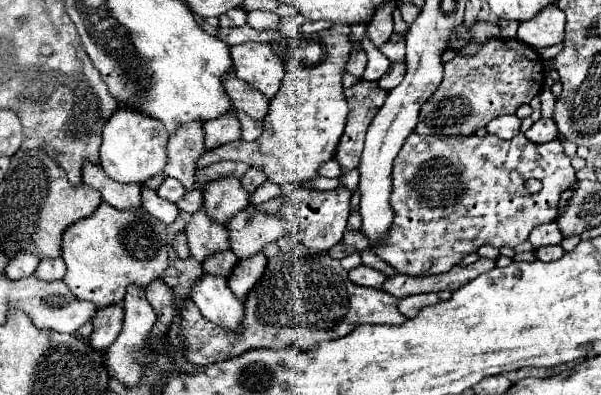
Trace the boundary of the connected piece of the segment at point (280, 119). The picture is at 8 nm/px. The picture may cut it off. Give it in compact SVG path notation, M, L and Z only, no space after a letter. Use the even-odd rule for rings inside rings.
M335 29L319 31L317 37L325 47L327 59L323 59L319 67L303 67L303 63L299 63L299 59L295 59L291 51L285 55L285 77L279 93L271 99L267 119L263 119L261 137L251 143L239 139L225 143L223 147L205 151L197 163L199 169L223 159L231 159L265 171L265 175L277 185L289 185L297 181L307 181L309 177L317 177L319 165L333 159L335 147L345 129L349 107L343 95L341 77L345 73L345 63L349 61L351 51L347 35Z

